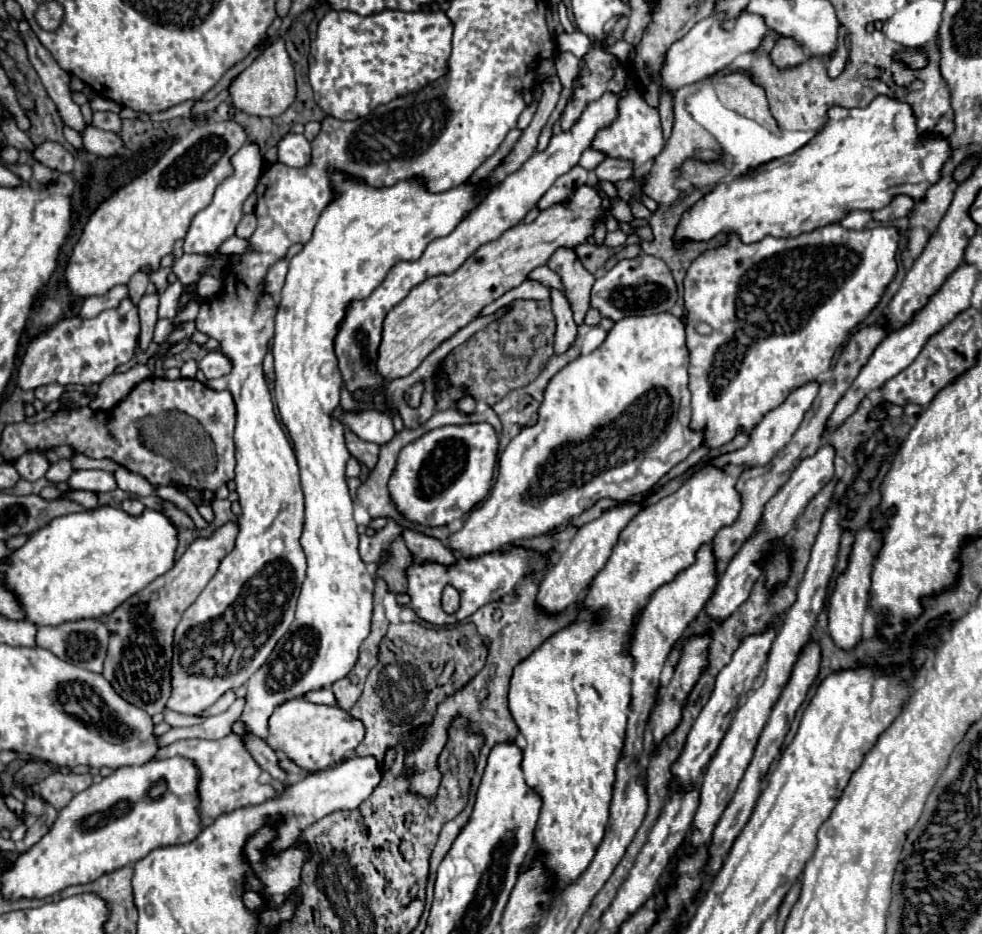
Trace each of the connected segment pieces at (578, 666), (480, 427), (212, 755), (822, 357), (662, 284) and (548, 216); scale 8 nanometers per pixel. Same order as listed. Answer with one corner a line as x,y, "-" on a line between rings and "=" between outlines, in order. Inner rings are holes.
709,465
697,471
675,493
645,507
621,531
619,543
613,549
607,565
591,583
579,619
547,639
513,671
509,711
527,741
523,751
523,775
527,787
541,797
533,853
543,853
543,861
551,865
551,873
555,873
555,895
571,885
571,881
577,881
579,875
589,867
597,847
603,841
605,825
609,821
615,765
623,755
631,703
627,683
633,671
633,659
631,655
623,655
623,649
629,641
633,615
649,601
655,589
673,581
679,571
695,563
695,551
699,551
701,545
709,543
721,527
727,527
735,521
741,509
741,495
735,489
735,481
741,471
743,469
739,469
739,465
727,465
727,469
715,469
715,465
-
595,613
601,615
601,623
593,621
=
489,423
445,425
427,431
401,449
395,473
387,485
391,503
407,521
425,527
441,527
453,519
463,519
491,491
497,447
499,437
=
231,733
219,741
205,741
205,739
185,739
185,741
175,741
163,749
159,749
157,759
165,759
165,757
187,757
193,759
195,765
201,771
201,783
199,783
199,797
201,797
201,821
203,827
211,825
219,815
223,813
231,813
239,807
251,805
251,803
265,803
267,799
275,797
275,789
269,785
261,785
257,781
261,769
259,765
253,761
253,757
247,753
247,749
243,747
243,741
239,735
=
831,223
791,239
765,237
751,245
731,235
723,247
699,255
685,277
685,309
687,347
691,353
689,389
693,393
693,417
689,425
693,431
703,431
703,445
715,449
729,443
737,427
751,431
771,409
787,399
787,393
827,373
835,351
843,345
851,329
879,303
885,287
895,277
895,255
903,245
905,239
895,227
849,231
839,223
-
701,321
713,327
711,335
699,335
695,331
=
645,255
643,259
623,259
611,271
597,277
591,289
591,307
595,307
601,317
619,321
629,315
665,313
675,305
677,297
677,285
665,261
=
581,185
571,195
569,205
547,207
533,223
519,223
507,229
499,239
479,247
475,255
451,275
435,275
413,287
383,319
379,357
375,363
377,373
385,381
407,377
433,349
471,323
485,305
505,295
509,289
519,287
533,269
545,265
555,249
585,243
587,237
593,235
593,223
597,219
605,221
601,197
595,187

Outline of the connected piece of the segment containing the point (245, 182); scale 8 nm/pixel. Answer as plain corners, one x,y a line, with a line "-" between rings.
245,143
235,153
235,157
231,157
231,165
233,165
233,173
215,189
213,201
203,211
199,211
195,215
191,227
185,235
185,245
183,245
185,253
215,253
225,239
235,235
235,227
243,217
243,211
241,211
243,201
253,193
255,183
259,181
263,165
265,165
261,151
259,151
259,145
257,143

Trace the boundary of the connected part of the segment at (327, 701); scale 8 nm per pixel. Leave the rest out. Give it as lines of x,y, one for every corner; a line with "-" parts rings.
327,687
327,689
317,689
315,693
307,693
307,697
303,697
311,703
323,703
323,705
337,705
337,699
333,695
333,691

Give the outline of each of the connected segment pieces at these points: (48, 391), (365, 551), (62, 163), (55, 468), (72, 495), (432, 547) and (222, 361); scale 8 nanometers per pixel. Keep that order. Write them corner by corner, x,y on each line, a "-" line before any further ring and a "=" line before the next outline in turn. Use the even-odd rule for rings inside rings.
43,385
39,389
35,389
35,397
41,399
43,403
53,403
61,397
61,393
65,391
63,385
=
390,519
386,526
376,531
374,536
360,535
359,539
359,554
362,560
366,563
374,563
379,561
386,547
397,537
402,535
402,528
395,521
=
41,143
35,147
31,157
51,169
57,169
59,173
71,173
75,167
75,157
67,149
63,149
59,143
=
59,459
57,463
51,463
51,465
49,465
49,469
47,469
47,473
45,473
45,479
47,479
49,483
57,485
58,483
65,483
71,473
73,473
71,461
69,461
69,459
=
65,491
61,497
77,501
85,509
97,509
97,493
93,491
=
405,531
403,533
403,541
409,547
415,563
423,563
423,561
435,561
439,565
457,565
459,557
455,557
441,541
433,539
433,537
425,537
421,533
415,531
=
209,351
205,359
199,361
199,369
205,373
207,379
215,379
231,371
231,361
221,351

